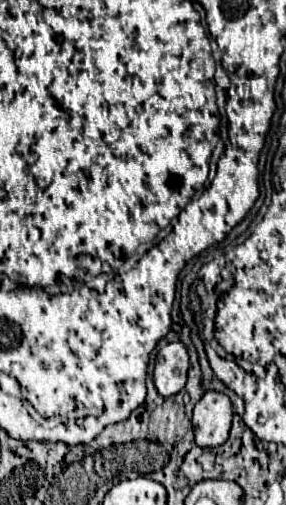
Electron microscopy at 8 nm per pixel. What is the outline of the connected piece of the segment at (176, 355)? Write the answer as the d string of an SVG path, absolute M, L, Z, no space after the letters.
M180 341L168 343L158 351L154 383L162 397L172 397L180 389L184 389L186 373L188 373L188 351L184 343Z

